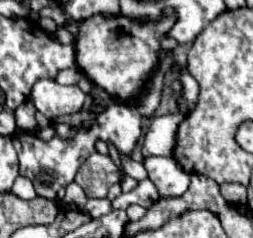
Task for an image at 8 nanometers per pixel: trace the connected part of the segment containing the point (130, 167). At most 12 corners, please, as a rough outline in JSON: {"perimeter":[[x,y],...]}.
{"perimeter":[[121,158],[123,170],[135,180],[145,180],[147,170],[141,162]]}

